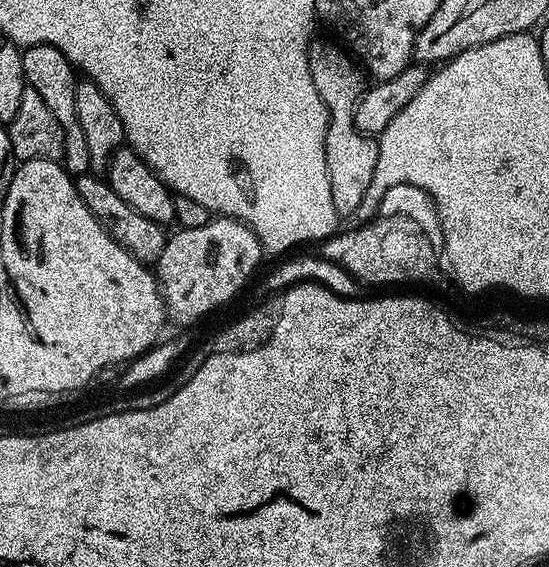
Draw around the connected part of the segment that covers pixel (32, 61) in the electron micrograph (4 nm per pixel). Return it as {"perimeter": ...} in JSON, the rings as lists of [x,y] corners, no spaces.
{"perimeter":[[[30,45],[21,52],[22,71],[27,88],[38,91],[42,95],[42,103],[54,111],[54,119],[64,132],[64,155],[62,164],[69,173],[79,175],[89,172],[90,151],[86,148],[86,135],[82,135],[82,127],[78,127],[78,111],[76,110],[76,83],[78,80],[77,70],[72,68],[72,64],[58,51],[58,47],[49,45]]]}

